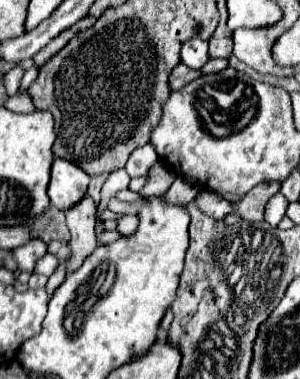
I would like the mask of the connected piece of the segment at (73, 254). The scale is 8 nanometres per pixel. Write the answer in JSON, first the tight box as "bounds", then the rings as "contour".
{"bounds":[65,195,97,275],"contour":[[[87,195],[81,203],[71,207],[71,211],[67,211],[67,227],[71,231],[69,253],[65,259],[67,275],[71,271],[77,271],[77,267],[81,267],[81,263],[93,253],[93,247],[97,247],[97,237],[95,237],[97,208],[95,201]]]}

